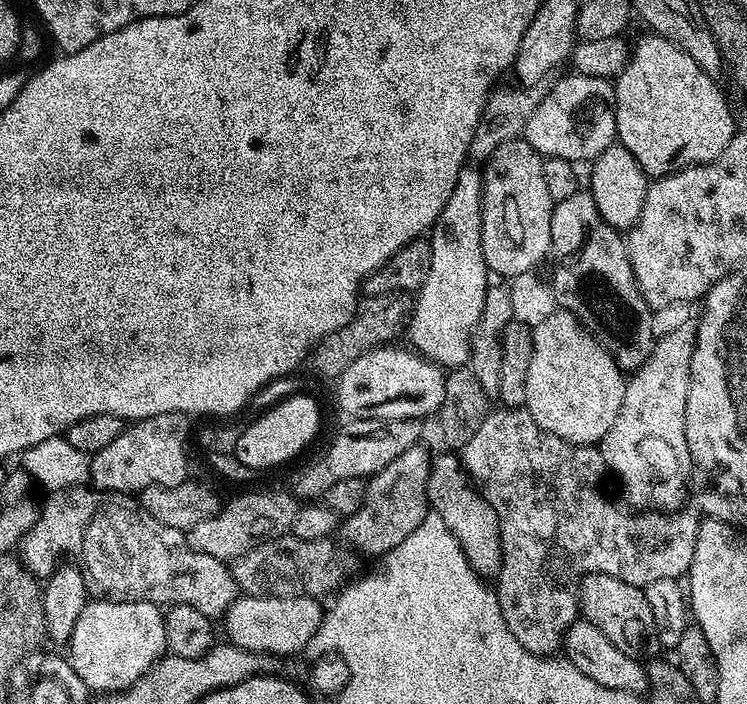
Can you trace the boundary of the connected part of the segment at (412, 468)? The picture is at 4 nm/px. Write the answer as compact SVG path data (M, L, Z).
M417 446L398 454L398 458L390 462L390 466L378 470L367 481L368 489L362 506L358 506L354 514L343 517L338 528L339 539L353 553L361 552L364 556L376 558L382 558L390 550L406 542L406 538L410 538L410 534L414 534L414 530L418 530L421 522L430 515L427 479L430 478L431 464L430 452L424 446Z

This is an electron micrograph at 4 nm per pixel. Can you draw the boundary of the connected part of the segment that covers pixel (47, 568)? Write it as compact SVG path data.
M79 486L51 493L47 499L49 500L43 501L40 516L36 519L36 525L24 535L24 539L18 545L18 559L26 565L28 571L33 576L37 578L51 576L52 569L57 567L58 564L56 556L64 556L69 552L73 556L69 557L78 565L80 573L84 575L84 580L88 583L89 593L93 597L102 600L113 600L114 602L146 602L148 600L151 604L159 604L161 606L185 604L186 606L194 606L194 610L198 610L210 618L220 618L223 617L224 611L238 598L238 589L232 577L232 569L225 561L218 558L210 558L210 554L198 554L198 550L194 550L188 544L187 535L181 529L162 526L162 522L158 522L158 518L150 518L150 514L146 514L146 510L140 507L139 503L131 495L118 492L96 491L88 486Z

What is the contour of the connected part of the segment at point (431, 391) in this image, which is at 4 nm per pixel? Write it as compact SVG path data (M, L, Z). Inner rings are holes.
M381 346L362 354L358 362L346 366L346 370L335 381L336 400L348 418L357 420L419 420L424 416L439 413L442 406L442 394L446 394L445 369L432 360L421 356L415 350Z

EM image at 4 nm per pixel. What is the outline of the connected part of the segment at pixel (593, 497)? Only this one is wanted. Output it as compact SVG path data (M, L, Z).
M500 406L497 409L497 412L496 409L489 411L486 422L482 422L482 427L474 433L474 438L470 438L470 442L464 444L462 449L463 469L467 472L468 478L476 491L480 492L486 502L494 508L500 523L503 564L498 575L500 585L495 585L494 591L502 606L502 618L506 618L506 626L510 626L510 634L514 634L514 638L518 638L518 642L522 642L522 646L527 652L535 656L548 658L561 651L566 630L578 618L578 589L580 581L585 576L595 572L610 574L622 578L622 582L630 582L634 586L643 589L650 582L658 582L658 578L680 580L687 573L688 567L691 566L694 558L698 520L697 517L694 518L690 513L684 512L685 510L677 510L671 514L637 514L627 507L624 507L625 509L619 508L604 493L606 465L599 447L591 444L571 444L562 438L558 438L558 434L550 434L546 430L542 430L542 426L538 426L538 422L534 422L532 415L524 408Z

